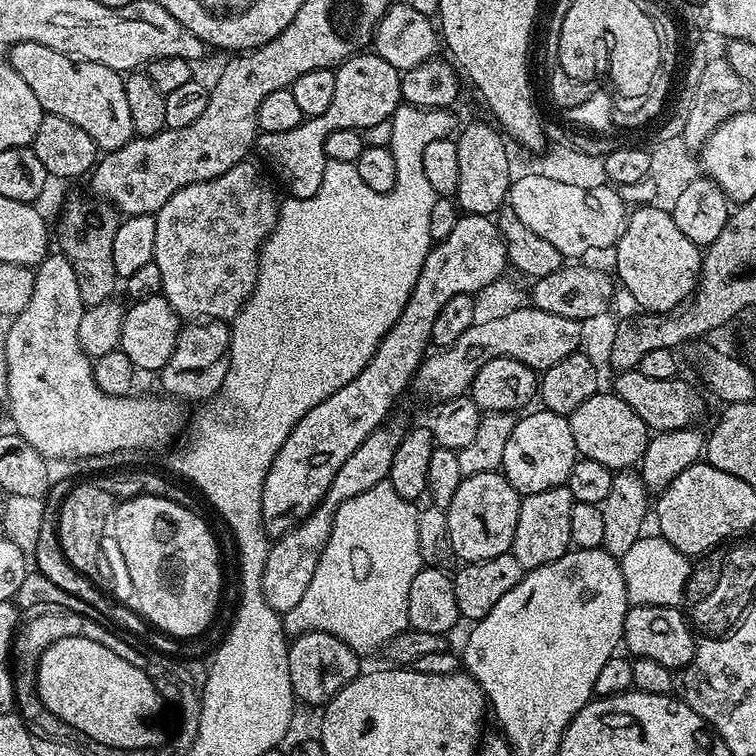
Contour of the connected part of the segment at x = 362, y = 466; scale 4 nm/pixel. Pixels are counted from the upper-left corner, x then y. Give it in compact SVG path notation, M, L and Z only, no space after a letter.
M391 424L373 430L370 438L366 438L366 442L362 442L362 446L358 446L358 450L354 450L354 454L350 454L346 462L342 462L342 470L334 474L334 482L330 482L330 490L326 490L324 501L302 523L279 537L273 543L276 545L268 548L268 557L264 560L262 574L262 594L275 612L283 614L293 610L309 589L314 570L318 567L318 560L322 557L323 548L330 538L332 519L336 517L336 507L370 490L370 486L387 481L390 462L394 462L394 450L405 434L403 427L399 428L398 425Z

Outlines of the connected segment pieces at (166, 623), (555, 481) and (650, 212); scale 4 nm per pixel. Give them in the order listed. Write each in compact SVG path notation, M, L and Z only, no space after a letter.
M136 496L119 501L114 514L114 538L130 574L131 595L136 596L141 614L154 627L179 638L203 637L220 604L220 548L215 534L198 513L164 497Z
M547 410L539 411L529 411L524 414L529 416L521 415L517 419L514 431L506 442L506 451L502 454L502 474L521 497L567 485L570 470L578 458L568 417Z
M655 206L637 207L635 209L635 211L633 211L636 213L634 213L633 216L631 213L631 215L629 215L627 217L626 223L624 226L624 233L620 236L620 239L617 240L615 245L614 245L614 253L616 252L616 272L617 272L617 273L615 272L615 275L618 277L618 280L619 280L618 275L620 275L620 280L622 283L624 283L625 290L628 291L629 294L632 295L634 299L636 299L636 304L638 307L640 307L637 309L643 310L644 312L666 312L666 313L671 314L671 313L675 312L676 308L679 307L680 304L684 303L684 301L687 300L689 296L691 296L691 295L693 295L693 293L695 293L696 284L699 283L699 281L700 281L700 262L702 259L702 252L701 252L701 249L697 246L697 244L695 244L694 242L690 242L690 238L686 238L686 234L682 234L682 230L678 230L678 226L674 226L674 218L672 217L671 211L669 211L669 209L667 207L664 207L664 208L654 208L654 207Z

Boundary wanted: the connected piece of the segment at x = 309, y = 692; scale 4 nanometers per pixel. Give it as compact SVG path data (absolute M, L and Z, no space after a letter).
M322 632L303 633L288 645L288 677L293 697L304 704L328 704L353 678L360 675L362 665L358 653L340 641L334 634Z

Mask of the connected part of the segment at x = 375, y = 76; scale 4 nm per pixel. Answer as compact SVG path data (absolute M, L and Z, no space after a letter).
M365 50L351 56L335 69L334 99L330 102L330 110L318 118L318 124L324 127L325 133L334 130L365 130L376 128L380 123L391 121L400 107L400 81L402 74L386 58L376 55L375 51Z

